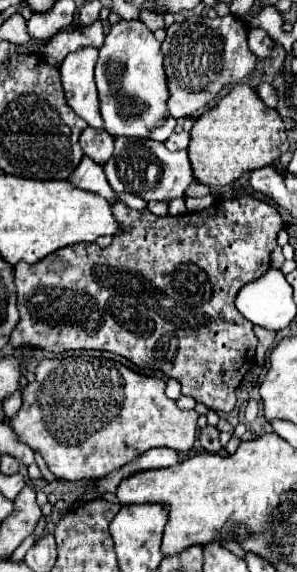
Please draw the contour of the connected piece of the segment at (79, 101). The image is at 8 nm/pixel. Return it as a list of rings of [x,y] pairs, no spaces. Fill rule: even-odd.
[[[86,46],[76,52],[70,52],[60,64],[62,86],[66,94],[66,102],[70,108],[88,122],[92,128],[102,128],[104,122],[100,118],[100,98],[94,84],[94,66],[98,58],[98,48]]]

